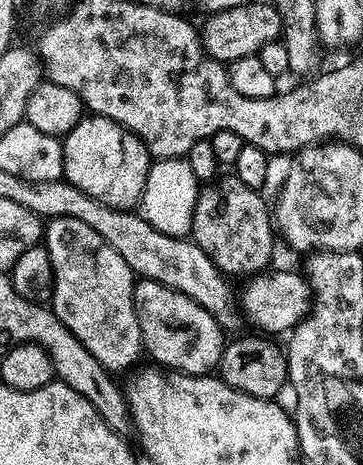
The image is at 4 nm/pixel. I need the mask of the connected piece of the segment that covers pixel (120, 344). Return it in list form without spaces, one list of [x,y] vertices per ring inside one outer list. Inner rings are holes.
[[[52,218],[45,226],[45,245],[55,273],[55,314],[85,344],[108,372],[125,370],[144,353],[135,304],[136,275],[106,240],[75,218]]]

